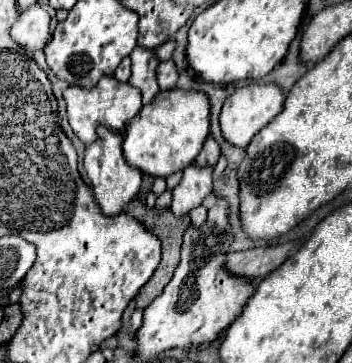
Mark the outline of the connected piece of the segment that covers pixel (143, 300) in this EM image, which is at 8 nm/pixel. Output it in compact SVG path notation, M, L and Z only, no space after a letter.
M134 198L130 204L126 204L126 214L134 216L136 220L142 220L144 226L146 226L148 230L152 230L152 232L162 240L162 260L160 260L156 272L152 274L152 278L148 280L148 284L146 284L146 286L138 292L138 296L136 296L136 306L138 306L138 308L146 308L146 306L164 290L164 286L170 282L170 278L172 278L172 274L174 274L174 268L176 268L178 258L180 258L182 234L184 234L186 226L190 224L190 216L186 214L186 216L180 216L180 218L178 218L178 216L174 216L174 212L172 212L170 208L158 208L158 206L148 208L140 198Z

